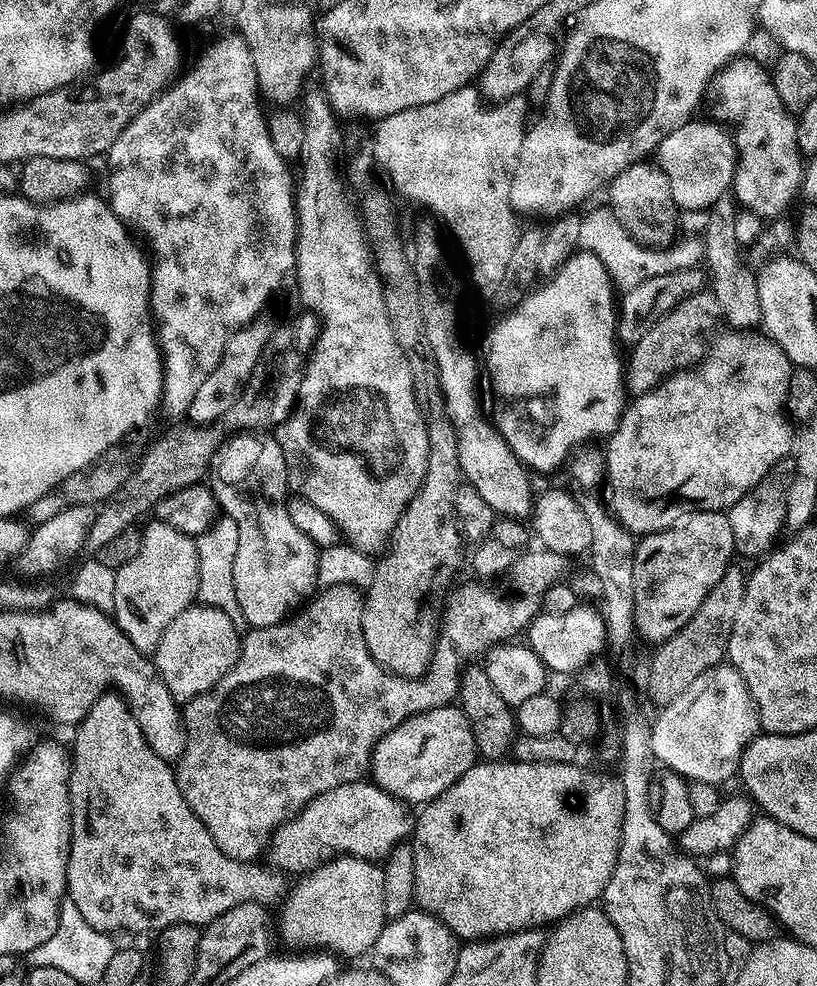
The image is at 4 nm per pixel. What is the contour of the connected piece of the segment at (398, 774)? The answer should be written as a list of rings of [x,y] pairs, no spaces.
[[[459,706],[435,708],[412,716],[381,738],[372,752],[370,776],[394,798],[409,806],[423,806],[454,786],[477,760],[474,730],[464,711]]]

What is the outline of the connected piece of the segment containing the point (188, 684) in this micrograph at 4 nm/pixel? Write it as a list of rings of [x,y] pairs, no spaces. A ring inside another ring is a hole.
[[[201,602],[193,603],[162,634],[154,653],[156,675],[177,702],[187,702],[203,692],[209,692],[240,656],[242,632],[237,621],[222,610]]]

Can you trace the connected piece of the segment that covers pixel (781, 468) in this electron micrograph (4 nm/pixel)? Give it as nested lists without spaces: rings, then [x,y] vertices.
[[[791,458],[780,460],[764,475],[762,482],[758,482],[758,486],[751,488],[733,508],[727,509],[730,530],[734,530],[734,546],[739,555],[763,557],[771,552],[781,539],[780,531],[785,531],[786,528],[784,520],[788,510],[788,488],[795,474],[795,460]]]

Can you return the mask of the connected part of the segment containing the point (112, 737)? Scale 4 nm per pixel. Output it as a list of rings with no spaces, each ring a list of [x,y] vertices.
[[[101,691],[100,696],[90,706],[88,713],[80,719],[79,724],[75,725],[74,732],[76,732],[76,737],[72,740],[72,748],[70,747],[68,766],[67,808],[70,817],[70,831],[67,833],[65,885],[67,899],[76,907],[78,914],[82,914],[82,918],[86,918],[86,922],[90,926],[109,934],[117,934],[116,932],[152,932],[151,934],[156,934],[160,929],[169,928],[175,924],[206,926],[210,921],[226,914],[226,910],[230,910],[234,906],[250,903],[265,906],[283,905],[290,892],[289,877],[271,863],[260,864],[264,862],[235,860],[222,854],[222,850],[218,850],[214,838],[210,838],[210,834],[204,829],[200,819],[190,810],[190,806],[186,806],[186,798],[182,798],[182,794],[178,790],[173,765],[167,760],[158,758],[158,754],[154,754],[154,750],[150,750],[134,714],[128,708],[128,701],[119,692]]]

